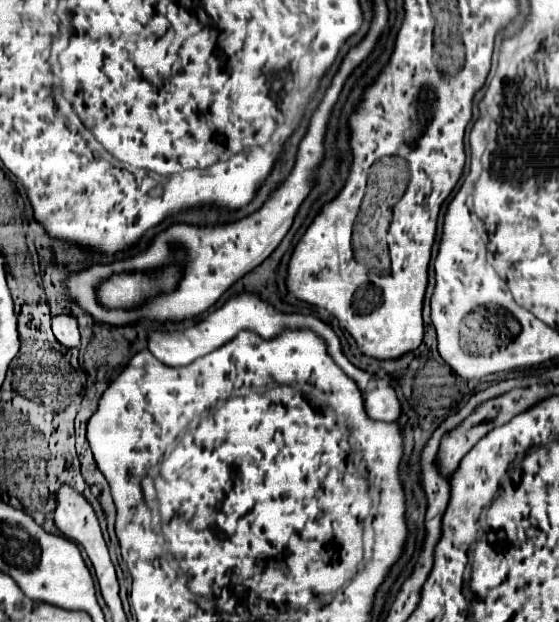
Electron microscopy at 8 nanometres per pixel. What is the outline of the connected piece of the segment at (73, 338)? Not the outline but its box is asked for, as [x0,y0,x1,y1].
[53,315,79,349]

